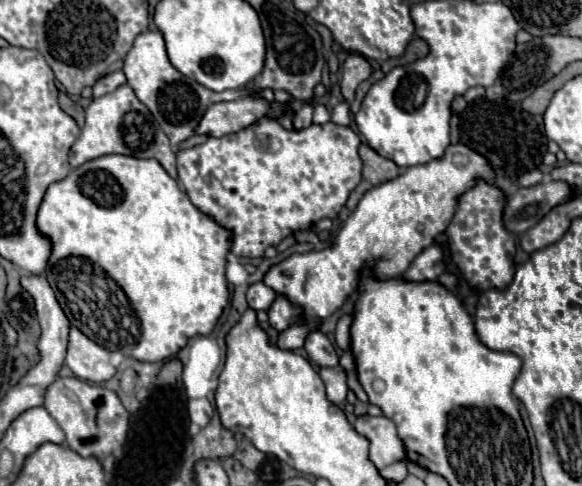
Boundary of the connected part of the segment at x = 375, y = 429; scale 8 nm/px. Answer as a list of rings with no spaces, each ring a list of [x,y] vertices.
[[[357,416],[355,430],[371,442],[369,458],[377,468],[385,468],[405,456],[403,442],[397,436],[395,424],[385,416]]]

